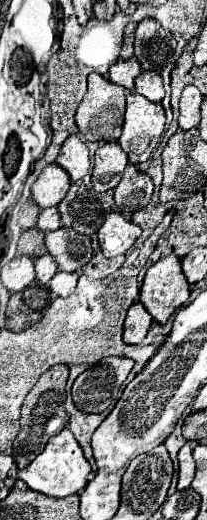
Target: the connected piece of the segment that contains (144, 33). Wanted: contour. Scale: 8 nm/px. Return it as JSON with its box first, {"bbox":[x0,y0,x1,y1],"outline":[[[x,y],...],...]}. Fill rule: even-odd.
{"bbox":[134,18,176,72],"outline":[[[144,18],[136,28],[134,56],[144,70],[160,72],[176,50],[174,36],[152,18]]]}

